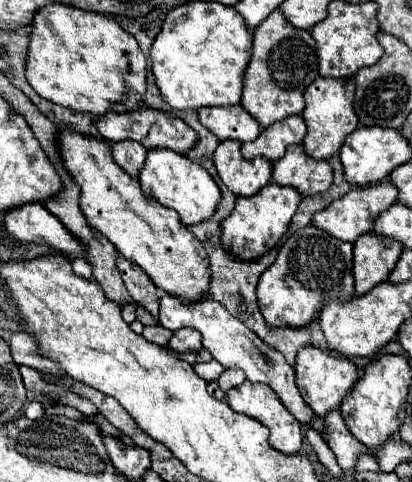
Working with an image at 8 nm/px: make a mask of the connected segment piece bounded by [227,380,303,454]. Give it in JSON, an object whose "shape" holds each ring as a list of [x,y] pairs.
{"shape":[[[245,380],[241,386],[237,386],[237,390],[231,390],[227,394],[227,404],[235,412],[243,412],[243,414],[259,420],[263,426],[267,426],[269,432],[271,432],[271,446],[275,450],[281,450],[283,454],[297,454],[301,450],[301,444],[303,444],[303,426],[283,406],[283,402],[277,400],[277,394],[269,386],[265,386],[265,384],[253,384],[253,382]]]}

